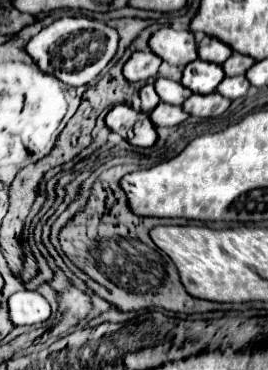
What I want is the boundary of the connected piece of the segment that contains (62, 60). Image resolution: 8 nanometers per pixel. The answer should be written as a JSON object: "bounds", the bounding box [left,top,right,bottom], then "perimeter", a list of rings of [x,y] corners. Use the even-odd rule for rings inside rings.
{"bounds":[27,17,119,87],"perimeter":[[[61,17],[53,21],[49,27],[39,31],[29,43],[27,53],[39,63],[39,67],[53,77],[61,79],[71,87],[91,83],[115,57],[119,47],[119,33],[117,29],[89,17]],[[107,61],[107,63],[101,63]]]}

